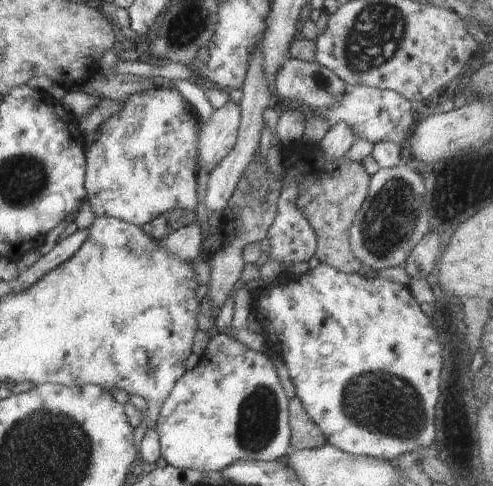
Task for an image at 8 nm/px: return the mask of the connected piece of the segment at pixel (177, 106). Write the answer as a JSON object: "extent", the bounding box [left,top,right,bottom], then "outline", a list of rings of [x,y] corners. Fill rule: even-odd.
{"extent":[85,89,200,227],"outline":[[[145,89],[135,93],[125,106],[100,127],[98,140],[86,146],[85,192],[96,216],[109,215],[142,227],[163,213],[180,210],[193,212],[197,199],[197,126],[200,117],[186,107],[186,100],[176,90]]]}

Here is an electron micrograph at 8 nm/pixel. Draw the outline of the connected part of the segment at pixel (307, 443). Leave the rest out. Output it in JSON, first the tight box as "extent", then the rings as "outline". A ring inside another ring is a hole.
{"extent":[289,397,327,450],"outline":[[[297,397],[289,400],[289,428],[291,429],[289,447],[292,450],[318,449],[327,443],[319,426],[310,419]]]}

